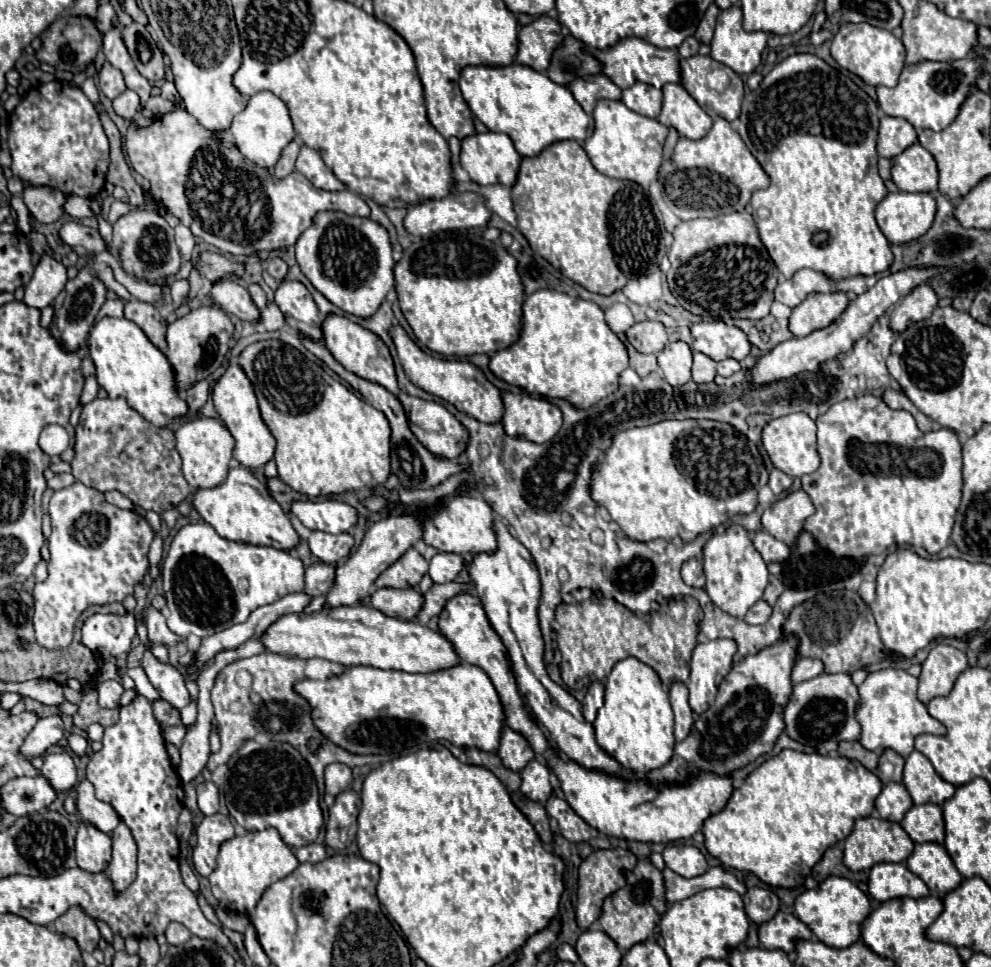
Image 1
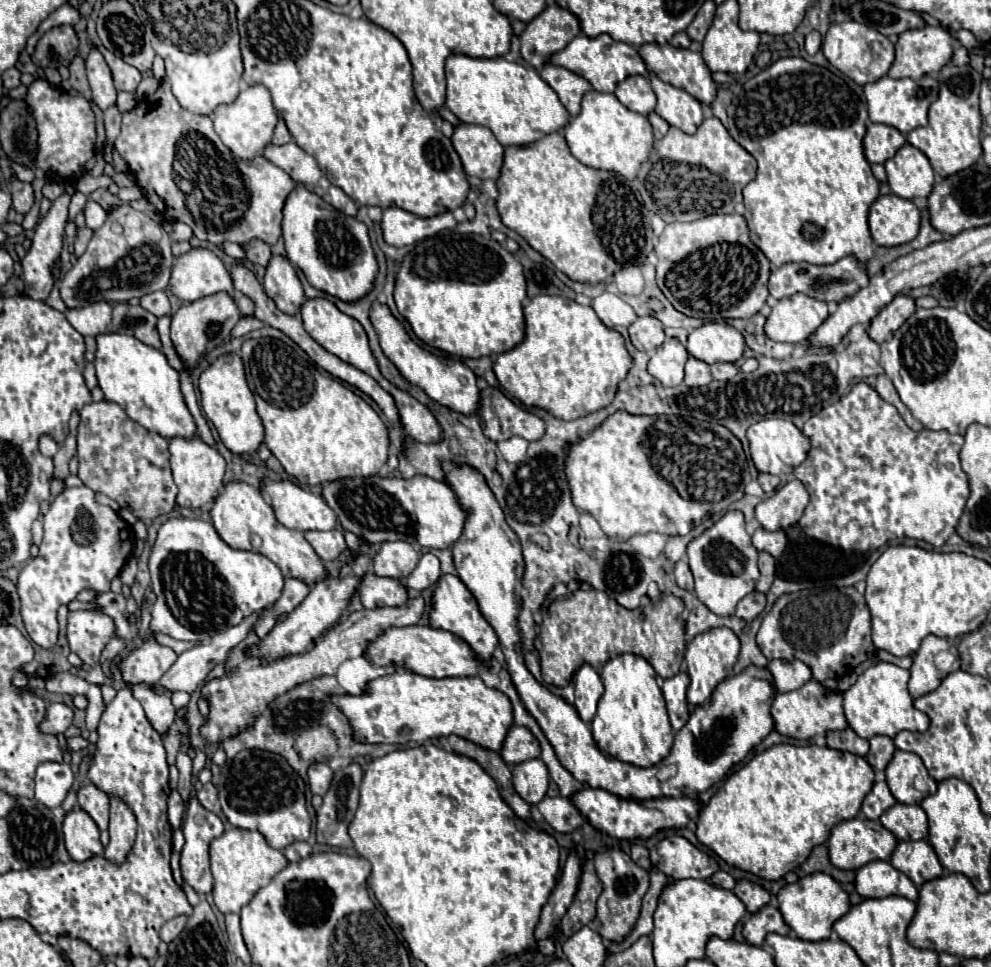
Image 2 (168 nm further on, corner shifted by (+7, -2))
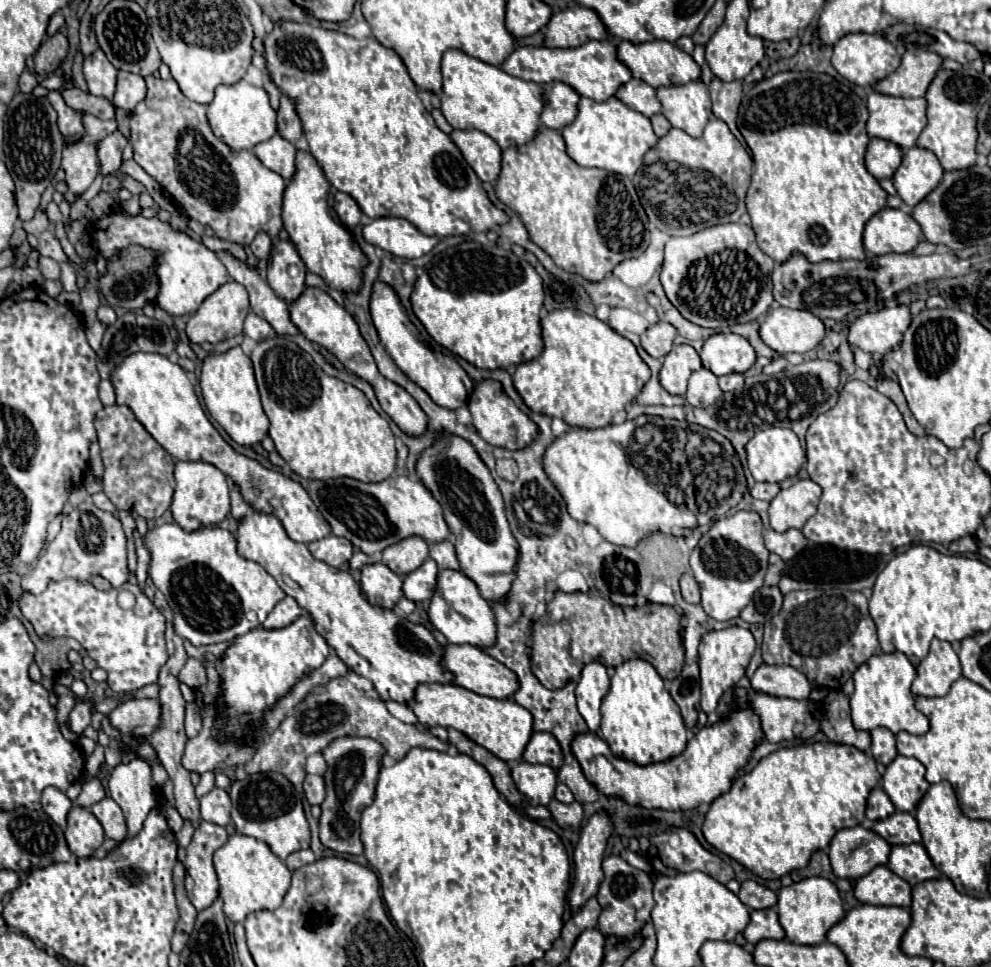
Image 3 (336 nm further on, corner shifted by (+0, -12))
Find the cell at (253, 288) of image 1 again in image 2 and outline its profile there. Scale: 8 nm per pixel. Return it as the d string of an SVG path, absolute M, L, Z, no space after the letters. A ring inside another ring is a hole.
M235 292L235 302L237 302L237 306L239 306L239 310L241 310L243 316L253 316L255 304L247 296L243 296L241 292Z

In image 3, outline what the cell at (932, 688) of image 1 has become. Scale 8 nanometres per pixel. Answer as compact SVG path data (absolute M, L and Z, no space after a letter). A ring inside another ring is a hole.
M934 638L930 654L918 666L918 674L912 684L912 694L926 698L946 696L950 686L960 676L962 676L962 666L950 642Z

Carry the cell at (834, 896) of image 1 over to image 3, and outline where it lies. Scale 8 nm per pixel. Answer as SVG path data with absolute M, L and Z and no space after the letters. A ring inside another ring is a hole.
M806 878L798 884L792 884L788 888L782 888L778 894L778 918L786 932L786 938L794 944L806 944L816 946L826 940L828 930L838 924L844 918L842 898L838 894L838 888L826 880L826 878Z

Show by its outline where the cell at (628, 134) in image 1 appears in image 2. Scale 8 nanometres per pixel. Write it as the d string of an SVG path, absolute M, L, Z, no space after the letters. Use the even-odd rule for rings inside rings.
M589 90L581 100L581 112L565 126L565 140L571 154L585 166L617 172L629 180L637 176L637 170L647 160L653 146L653 128L647 116L625 108L615 94L603 94Z

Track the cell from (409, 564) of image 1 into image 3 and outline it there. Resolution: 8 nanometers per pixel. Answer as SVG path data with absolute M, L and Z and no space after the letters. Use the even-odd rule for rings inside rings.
M414 536L412 540L402 540L400 544L392 544L380 556L380 562L386 564L394 574L404 578L406 574L414 572L424 564L428 558L428 544Z

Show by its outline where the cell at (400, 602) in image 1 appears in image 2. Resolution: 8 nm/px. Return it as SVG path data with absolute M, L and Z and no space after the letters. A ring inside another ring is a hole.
M363 574L359 582L359 594L365 608L403 606L407 602L407 588L401 584L401 580L377 574Z

